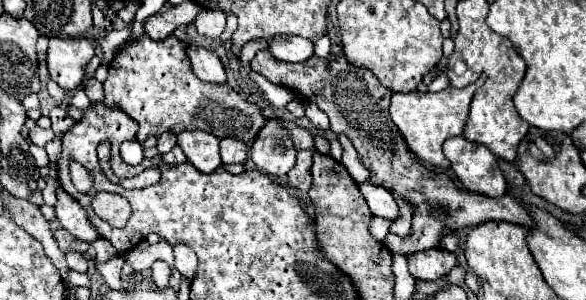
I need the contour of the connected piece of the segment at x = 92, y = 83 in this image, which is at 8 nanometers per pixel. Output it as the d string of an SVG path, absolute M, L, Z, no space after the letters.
M95 78L87 80L83 84L83 90L85 90L85 94L91 102L101 102L103 100L103 84L99 80L95 80Z

